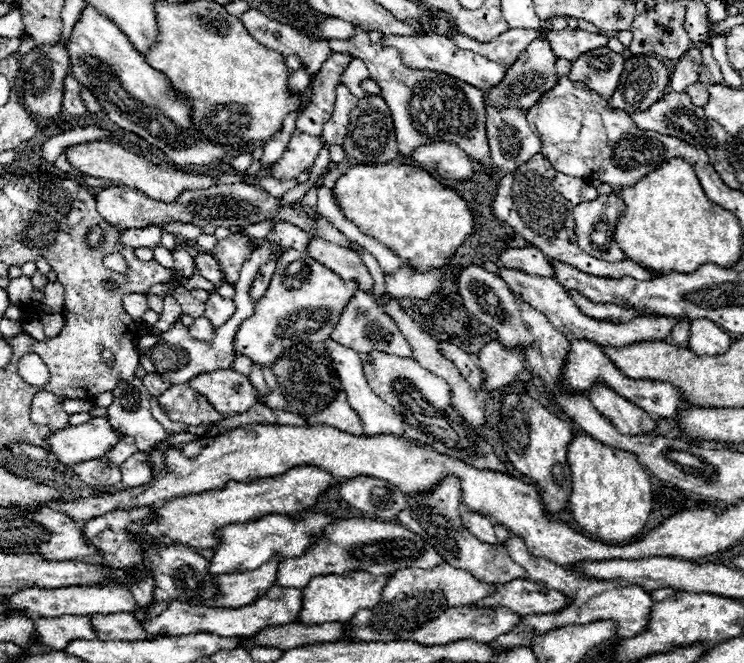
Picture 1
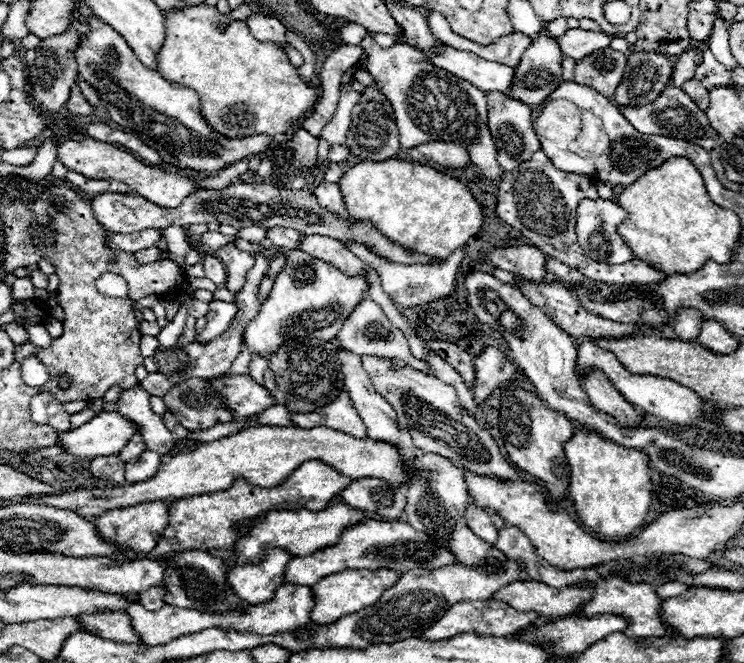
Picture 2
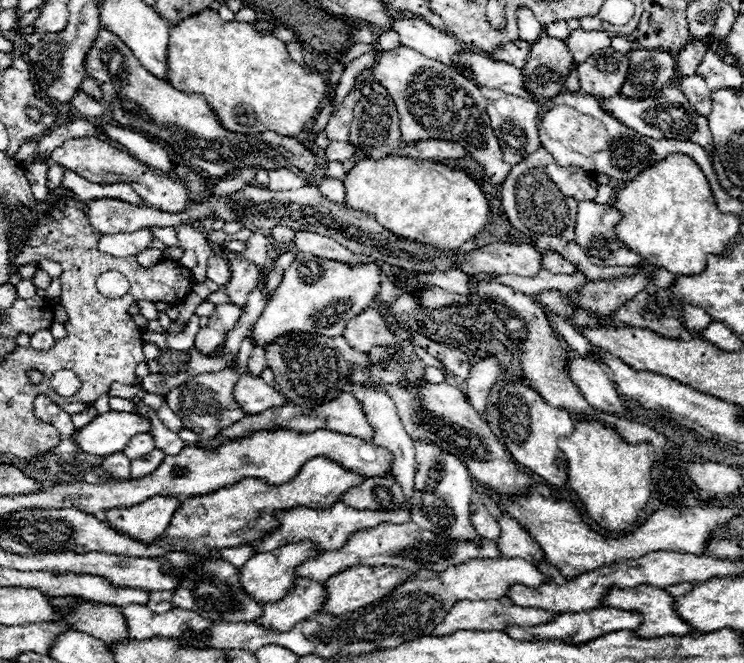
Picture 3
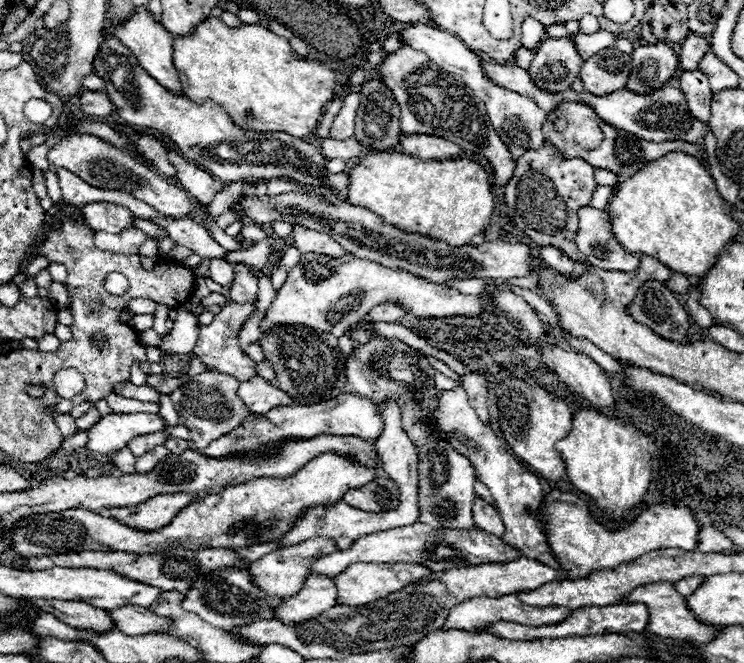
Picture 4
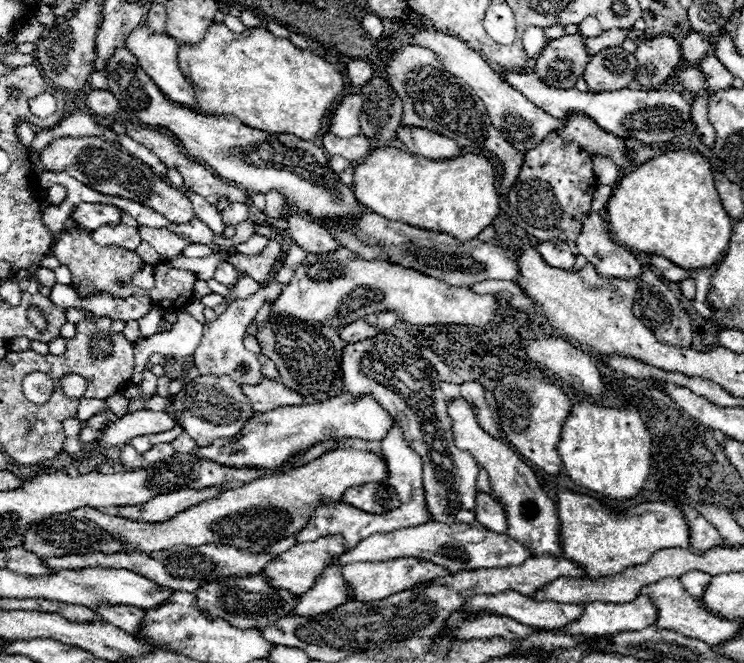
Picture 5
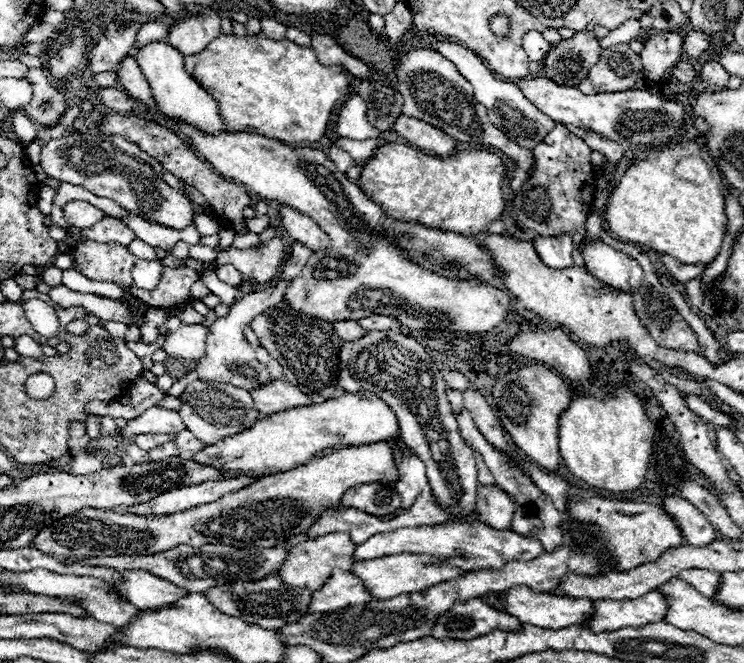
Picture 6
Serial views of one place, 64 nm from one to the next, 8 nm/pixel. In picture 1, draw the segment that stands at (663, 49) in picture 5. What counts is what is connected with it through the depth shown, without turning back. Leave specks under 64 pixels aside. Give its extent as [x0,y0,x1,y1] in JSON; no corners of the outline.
[608,56,670,114]

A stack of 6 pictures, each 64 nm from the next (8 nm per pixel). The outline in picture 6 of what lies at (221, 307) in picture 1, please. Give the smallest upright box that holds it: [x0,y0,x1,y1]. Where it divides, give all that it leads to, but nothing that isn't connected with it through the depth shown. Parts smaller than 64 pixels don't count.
[196,280,290,390]

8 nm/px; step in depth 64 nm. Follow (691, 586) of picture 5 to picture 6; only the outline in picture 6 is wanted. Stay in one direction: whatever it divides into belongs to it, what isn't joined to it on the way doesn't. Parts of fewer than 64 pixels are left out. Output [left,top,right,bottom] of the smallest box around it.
[680,570,722,596]

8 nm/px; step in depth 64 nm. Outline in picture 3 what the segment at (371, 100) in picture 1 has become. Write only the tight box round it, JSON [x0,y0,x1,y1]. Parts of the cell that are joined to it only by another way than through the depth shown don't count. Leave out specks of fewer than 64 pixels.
[348,82,402,160]

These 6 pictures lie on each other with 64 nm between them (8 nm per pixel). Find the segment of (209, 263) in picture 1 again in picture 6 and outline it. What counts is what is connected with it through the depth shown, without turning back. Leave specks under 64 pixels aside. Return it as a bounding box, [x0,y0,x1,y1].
[216,266,242,286]

